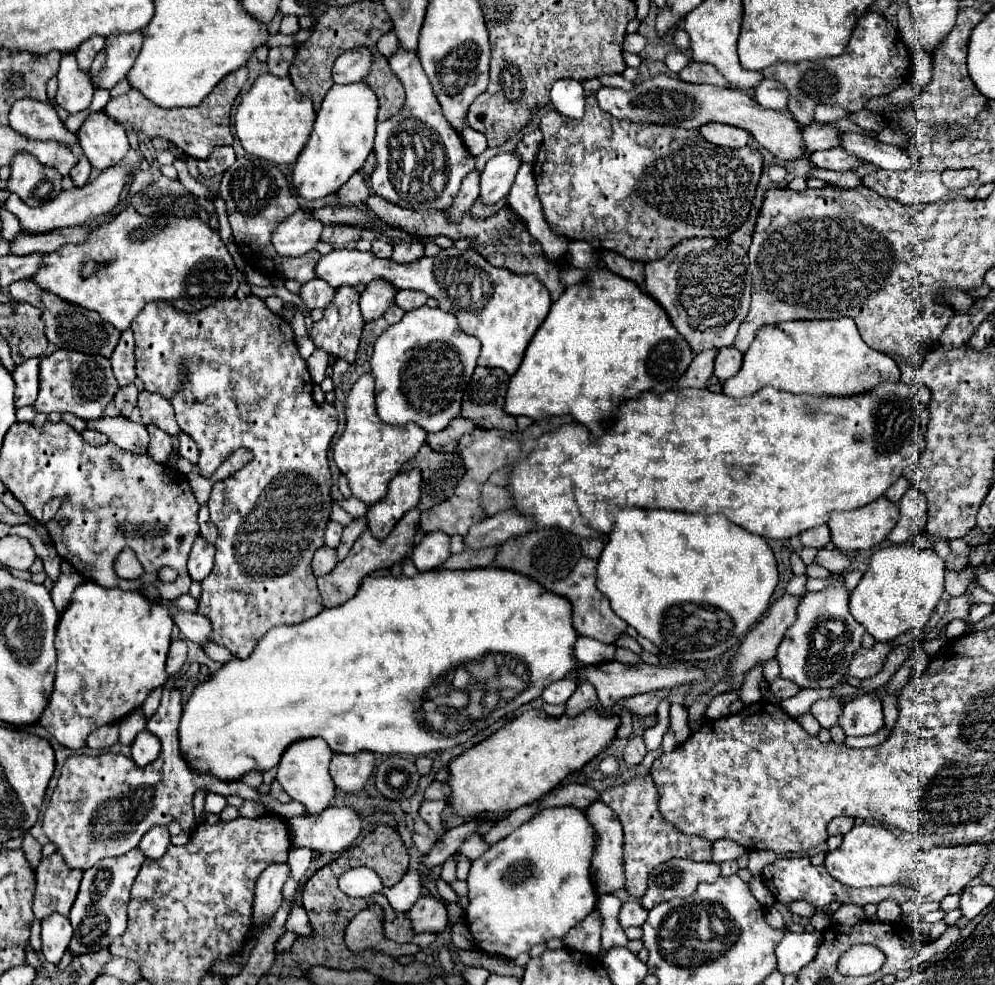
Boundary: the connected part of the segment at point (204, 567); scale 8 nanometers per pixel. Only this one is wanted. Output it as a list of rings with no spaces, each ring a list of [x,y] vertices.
[[[198,537],[188,557],[188,575],[192,581],[204,581],[214,565],[214,545]]]

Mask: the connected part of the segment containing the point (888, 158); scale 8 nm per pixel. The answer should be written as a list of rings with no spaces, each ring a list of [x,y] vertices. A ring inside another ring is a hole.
[[[842,133],[842,147],[848,153],[854,153],[856,157],[874,163],[882,169],[892,169],[892,171],[904,171],[916,167],[916,157],[908,155],[904,149],[896,145],[888,145],[882,141],[876,141],[868,135],[860,133]]]

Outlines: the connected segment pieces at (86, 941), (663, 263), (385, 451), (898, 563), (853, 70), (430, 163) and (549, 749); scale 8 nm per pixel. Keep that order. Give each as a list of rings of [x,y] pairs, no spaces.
[[[132,849],[118,857],[106,857],[106,859],[98,861],[94,867],[90,867],[88,871],[84,871],[78,897],[70,911],[70,923],[74,927],[74,937],[68,945],[68,949],[70,949],[72,957],[108,949],[108,945],[114,941],[114,937],[118,937],[126,931],[126,921],[128,921],[126,905],[130,899],[130,887],[140,871],[142,861],[144,861],[144,855],[140,853],[140,849]]]
[[[688,239],[676,245],[664,259],[646,263],[646,293],[658,301],[668,313],[672,325],[688,341],[692,353],[700,353],[714,347],[730,347],[734,343],[738,325],[744,321],[750,309],[750,271],[746,251],[730,239]]]
[[[366,373],[354,383],[346,399],[346,431],[334,447],[334,461],[348,477],[352,495],[366,505],[374,505],[386,495],[388,483],[400,471],[400,467],[426,443],[426,435],[428,433],[422,431],[420,425],[390,427],[380,421],[374,403],[374,377]]]
[[[892,545],[886,549],[880,549],[872,555],[870,559],[870,569],[864,573],[862,581],[858,587],[850,593],[850,613],[852,617],[866,627],[866,631],[876,639],[876,641],[892,641],[898,635],[920,629],[928,623],[930,615],[934,613],[942,593],[944,593],[944,561],[932,551],[932,549],[918,549],[918,547],[908,547],[908,545]]]
[[[866,13],[858,19],[858,25],[852,33],[852,39],[846,51],[838,57],[818,59],[818,61],[800,61],[800,63],[776,63],[762,71],[764,77],[780,81],[788,93],[790,103],[788,111],[796,117],[796,121],[806,127],[814,119],[816,105],[840,105],[848,111],[864,109],[864,103],[876,95],[888,95],[896,87],[904,83],[904,75],[908,71],[908,47],[898,37],[898,31],[892,27],[888,19],[878,13]]]
[[[398,47],[388,63],[406,89],[406,103],[396,117],[376,127],[376,169],[370,185],[376,195],[404,209],[448,209],[458,195],[462,179],[476,169],[476,157],[468,153],[458,133],[444,119],[418,55]]]
[[[528,709],[450,763],[448,783],[454,793],[448,803],[464,819],[484,811],[514,811],[530,805],[604,753],[616,739],[620,725],[620,717],[604,717],[596,709],[576,717],[552,717],[544,709]]]

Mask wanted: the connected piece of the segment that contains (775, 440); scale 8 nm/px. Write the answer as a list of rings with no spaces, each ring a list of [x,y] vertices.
[[[882,381],[876,389],[870,389],[868,393],[860,393],[858,397],[792,395],[792,393],[778,391],[778,389],[774,389],[774,387],[764,387],[764,389],[760,389],[758,393],[754,393],[752,397],[742,397],[742,399],[732,399],[732,397],[728,397],[728,395],[724,395],[724,393],[712,393],[712,391],[708,391],[708,389],[670,389],[670,391],[662,393],[662,395],[650,393],[650,391],[648,391],[648,393],[642,393],[640,397],[636,397],[636,399],[632,399],[632,401],[624,401],[624,403],[620,405],[620,415],[618,415],[618,419],[612,423],[612,427],[610,427],[610,429],[606,431],[606,435],[600,437],[600,439],[592,439],[590,433],[588,433],[588,429],[582,427],[582,425],[578,425],[578,423],[562,425],[558,431],[542,435],[542,437],[538,439],[538,443],[536,443],[536,449],[532,449],[530,455],[528,455],[526,459],[522,459],[522,461],[518,461],[518,463],[514,463],[514,465],[508,467],[508,469],[512,471],[508,489],[510,489],[512,497],[516,499],[516,507],[518,507],[522,513],[528,513],[528,515],[532,513],[532,515],[536,517],[536,523],[538,523],[538,525],[544,525],[544,527],[560,527],[560,529],[566,529],[566,531],[570,531],[570,533],[574,533],[574,535],[580,535],[580,538],[594,538],[609,534],[610,529],[612,529],[612,523],[614,523],[614,511],[616,511],[616,509],[622,509],[622,507],[626,507],[626,505],[632,505],[632,507],[644,507],[644,509],[670,509],[670,511],[686,511],[686,513],[722,513],[722,515],[726,515],[732,523],[736,523],[736,525],[744,527],[746,531],[756,533],[756,535],[760,535],[760,537],[766,537],[766,539],[790,539],[790,537],[794,537],[794,535],[800,535],[800,533],[806,531],[806,529],[812,529],[812,527],[818,527],[818,525],[828,523],[828,515],[830,515],[832,511],[850,511],[850,509],[868,505],[868,503],[872,503],[874,499],[882,497],[882,495],[886,493],[886,489],[888,489],[898,477],[902,477],[902,471],[904,471],[908,465],[912,465],[916,459],[920,459],[920,453],[924,453],[926,423],[928,423],[928,407],[922,405],[920,401],[916,401],[916,399],[908,393],[908,385],[902,383],[902,381]]]

